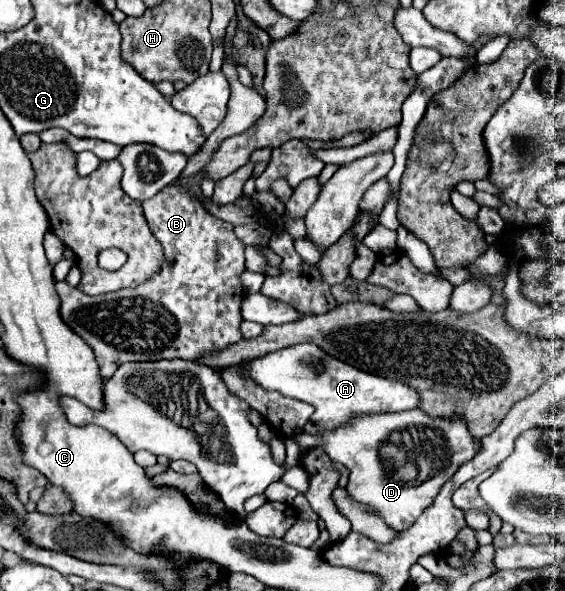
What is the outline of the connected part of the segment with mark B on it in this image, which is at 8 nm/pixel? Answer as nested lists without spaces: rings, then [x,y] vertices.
[[[168,185],[152,199],[143,201],[142,207],[148,227],[162,243],[165,256],[164,267],[148,279],[148,283],[138,289],[124,289],[100,297],[88,297],[66,281],[56,283],[62,321],[92,347],[102,379],[108,379],[124,361],[160,361],[176,357],[196,361],[206,353],[224,351],[242,339],[240,303],[244,291],[240,275],[244,273],[244,243],[236,237],[234,226],[202,209],[202,203],[180,185]]]

